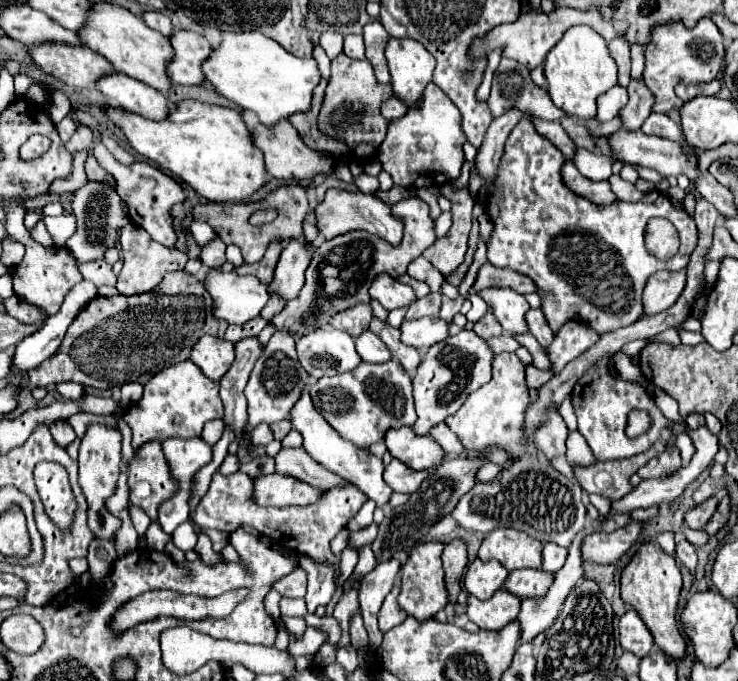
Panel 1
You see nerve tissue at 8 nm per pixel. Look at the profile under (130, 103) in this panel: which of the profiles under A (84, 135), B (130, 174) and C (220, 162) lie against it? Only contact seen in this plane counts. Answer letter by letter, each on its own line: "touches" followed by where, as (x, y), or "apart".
A: apart
B: apart
C: touches (140, 115)

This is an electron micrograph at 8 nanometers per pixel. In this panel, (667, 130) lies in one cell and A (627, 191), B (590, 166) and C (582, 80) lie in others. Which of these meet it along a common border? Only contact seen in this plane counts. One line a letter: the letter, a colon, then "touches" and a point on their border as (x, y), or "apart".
A: apart
B: apart
C: apart

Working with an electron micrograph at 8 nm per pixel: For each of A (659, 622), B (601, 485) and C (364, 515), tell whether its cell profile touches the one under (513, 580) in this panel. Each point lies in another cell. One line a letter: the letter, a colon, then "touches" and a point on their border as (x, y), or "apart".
A: apart
B: apart
C: apart

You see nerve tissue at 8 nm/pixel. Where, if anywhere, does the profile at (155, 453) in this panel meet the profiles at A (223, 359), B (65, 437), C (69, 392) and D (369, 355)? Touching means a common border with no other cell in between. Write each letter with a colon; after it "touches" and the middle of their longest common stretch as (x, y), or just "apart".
A: apart
B: apart
C: apart
D: apart

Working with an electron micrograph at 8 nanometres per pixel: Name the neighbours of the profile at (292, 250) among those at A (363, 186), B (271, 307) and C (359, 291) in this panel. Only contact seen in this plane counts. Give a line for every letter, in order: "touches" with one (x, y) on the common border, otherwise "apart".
A: apart
B: touches (278, 297)
C: touches (305, 277)

